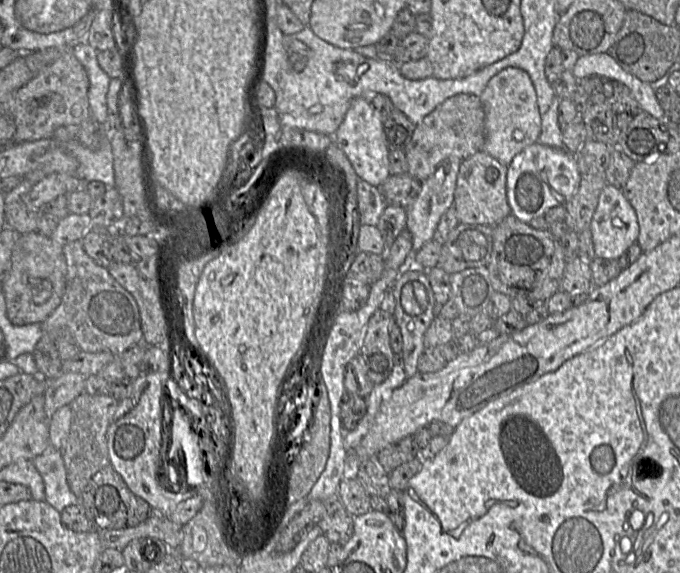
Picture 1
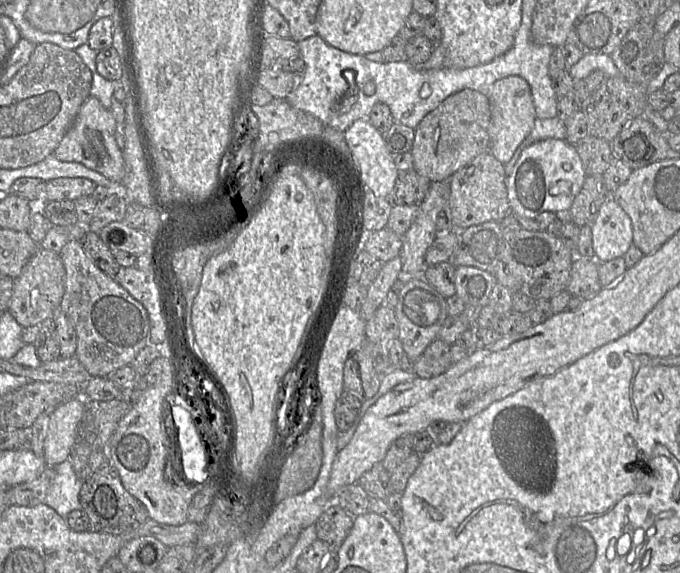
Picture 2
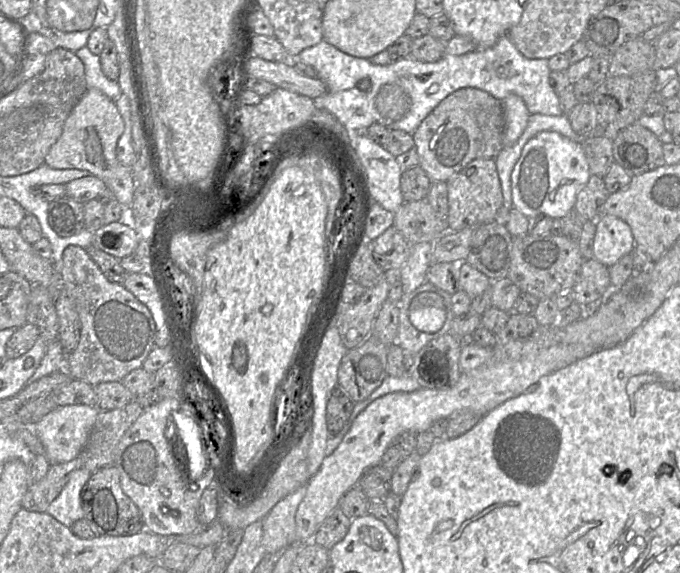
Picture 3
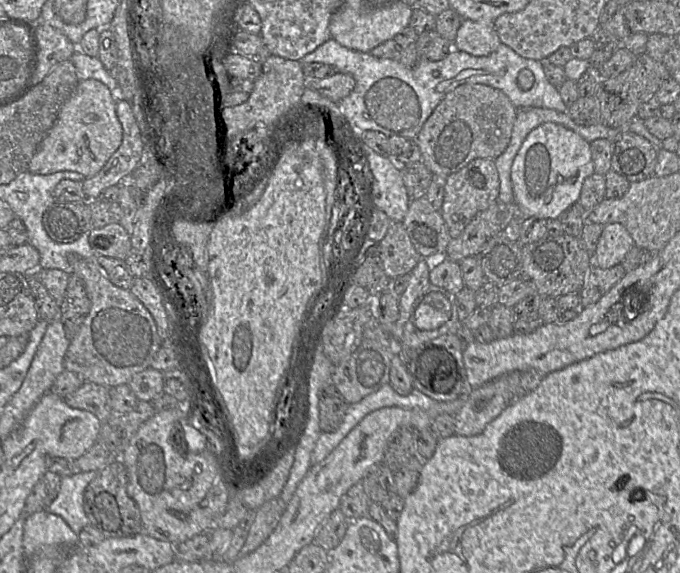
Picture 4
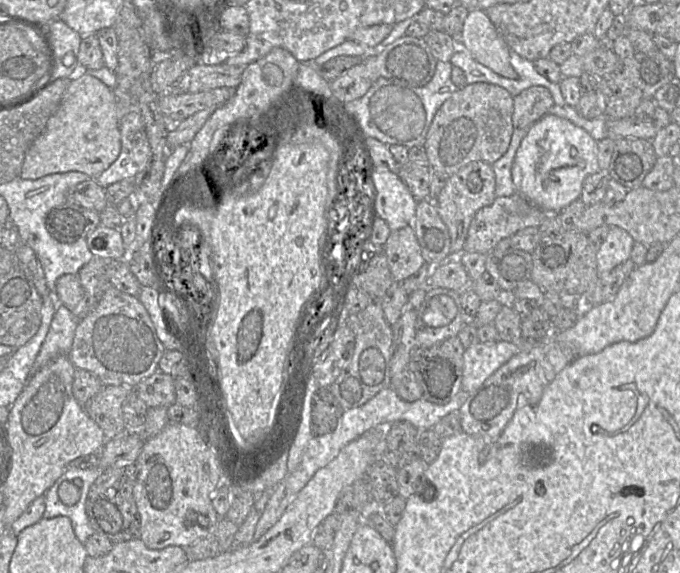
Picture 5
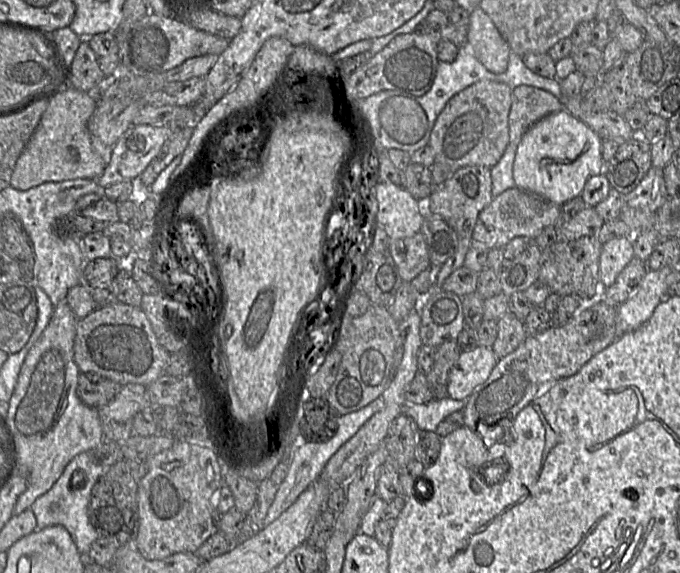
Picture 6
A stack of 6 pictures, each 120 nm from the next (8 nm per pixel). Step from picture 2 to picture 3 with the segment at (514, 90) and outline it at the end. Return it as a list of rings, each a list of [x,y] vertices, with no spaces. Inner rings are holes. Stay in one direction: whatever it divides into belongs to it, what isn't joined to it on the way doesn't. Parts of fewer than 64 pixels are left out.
[[[511,94],[502,100],[505,116],[504,147],[514,144],[524,132],[531,115],[523,99]]]

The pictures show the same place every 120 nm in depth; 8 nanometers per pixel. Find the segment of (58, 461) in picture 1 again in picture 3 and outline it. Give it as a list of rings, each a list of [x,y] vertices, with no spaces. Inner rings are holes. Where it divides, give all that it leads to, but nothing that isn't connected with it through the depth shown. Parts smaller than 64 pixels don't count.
[[[84,468],[72,472],[67,484],[49,505],[46,513],[68,528],[76,521],[85,518],[80,493],[91,475],[92,473]]]

